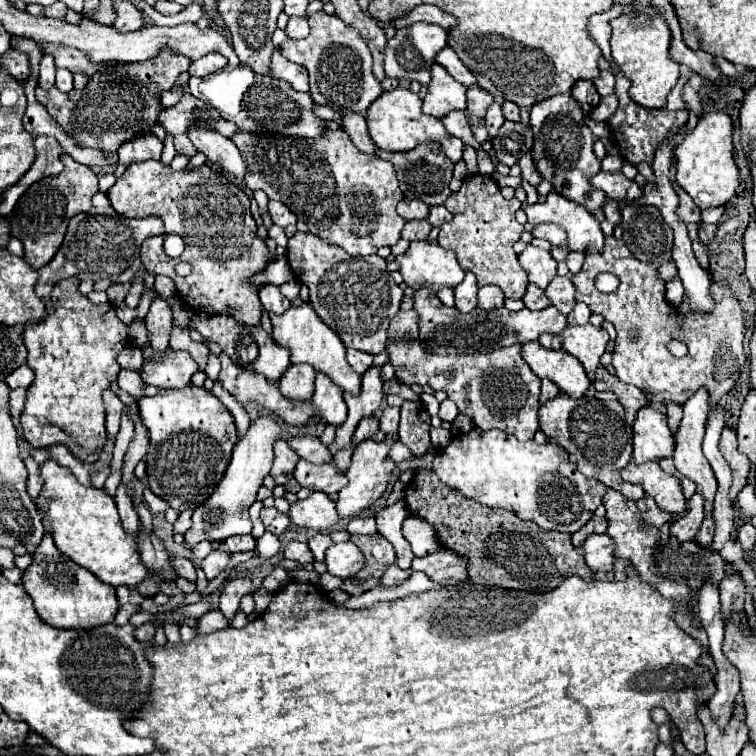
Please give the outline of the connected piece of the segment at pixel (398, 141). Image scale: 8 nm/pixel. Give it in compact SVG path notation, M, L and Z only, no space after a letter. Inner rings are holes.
M398 87L398 89L394 89L394 91L382 93L382 95L374 101L374 105L370 105L370 109L366 111L364 117L366 117L366 121L368 121L368 131L370 131L372 141L374 141L380 149L384 149L384 151L392 151L392 153L400 151L400 153L404 153L404 151L416 149L416 147L422 145L422 143L436 143L436 145L442 149L442 153L444 153L450 161L458 163L458 161L462 159L464 143L462 143L460 139L452 137L452 135L446 131L446 127L442 125L440 119L430 117L430 115L424 115L424 113L422 113L422 99L420 99L416 93L412 93L410 89L400 89L400 87Z

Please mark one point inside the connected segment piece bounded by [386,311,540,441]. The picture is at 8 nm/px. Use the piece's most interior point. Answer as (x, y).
(496, 390)

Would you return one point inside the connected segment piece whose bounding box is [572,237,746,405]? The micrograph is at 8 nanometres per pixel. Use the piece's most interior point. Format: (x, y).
(715, 358)

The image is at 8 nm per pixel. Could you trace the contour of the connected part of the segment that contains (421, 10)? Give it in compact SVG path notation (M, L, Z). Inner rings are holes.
M418 5L418 7L414 7L406 17L394 21L396 27L404 27L404 25L410 27L410 25L414 25L414 23L434 23L434 25L444 27L446 31L454 29L454 25L456 25L454 15L442 11L442 9L434 7L434 5Z

